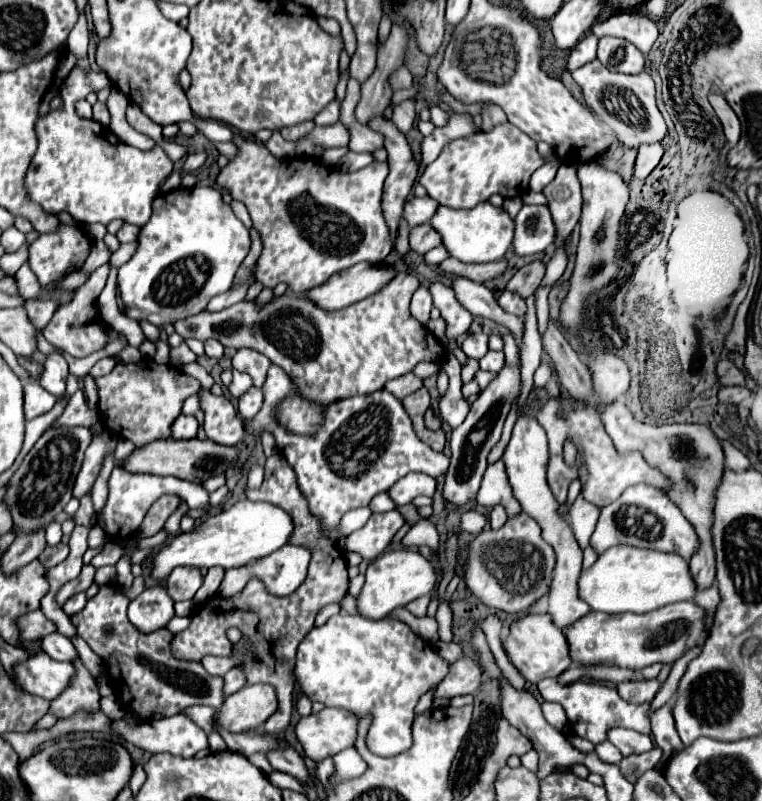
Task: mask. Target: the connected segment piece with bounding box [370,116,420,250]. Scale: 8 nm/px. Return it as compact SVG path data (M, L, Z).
M376 116L370 120L370 128L376 130L376 132L382 132L386 136L386 142L384 142L384 148L388 152L388 164L390 164L390 174L384 182L384 194L382 194L382 212L384 212L384 220L388 224L388 230L390 230L390 236L392 236L392 250L394 250L394 244L396 244L396 236L398 236L398 224L400 224L400 218L402 218L402 206L406 202L406 196L410 194L410 190L414 188L416 180L418 180L418 174L420 174L420 162L414 158L412 154L412 148L410 144L406 142L404 134L398 132L398 128L394 126L392 120L384 120L382 116Z

